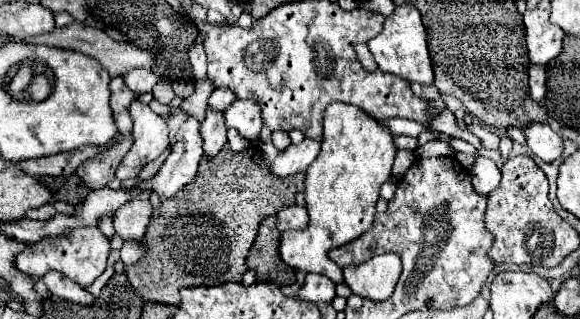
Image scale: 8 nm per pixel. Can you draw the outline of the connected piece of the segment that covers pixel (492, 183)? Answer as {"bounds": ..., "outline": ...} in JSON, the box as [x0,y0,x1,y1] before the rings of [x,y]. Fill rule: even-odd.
{"bounds":[471,155,501,195],"outline":[[[477,155],[475,165],[473,165],[473,171],[471,171],[471,177],[473,177],[471,183],[473,183],[475,191],[479,191],[481,195],[487,195],[487,193],[491,193],[499,185],[501,171],[495,165],[495,161]]]}

